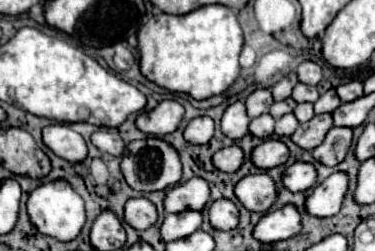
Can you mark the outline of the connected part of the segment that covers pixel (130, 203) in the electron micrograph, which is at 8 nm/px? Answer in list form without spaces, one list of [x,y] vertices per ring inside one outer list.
[[[129,198],[125,202],[125,222],[135,230],[145,230],[157,220],[157,210],[147,198]]]

